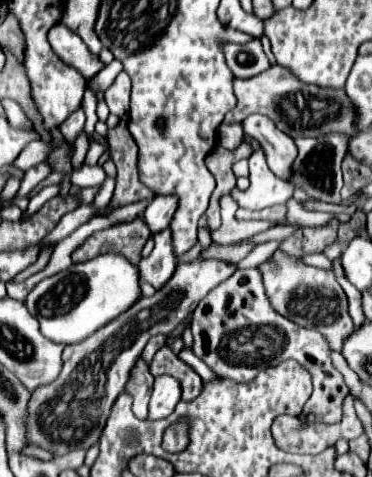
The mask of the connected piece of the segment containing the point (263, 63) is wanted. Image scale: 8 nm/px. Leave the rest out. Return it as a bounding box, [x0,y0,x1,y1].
[224,40,270,78]

